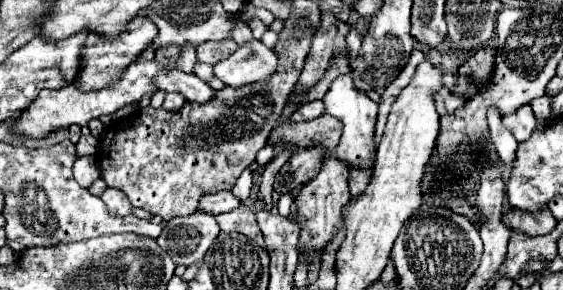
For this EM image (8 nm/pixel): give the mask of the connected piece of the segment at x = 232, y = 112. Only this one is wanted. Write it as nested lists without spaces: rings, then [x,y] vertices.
[[[280,32],[278,44],[274,48],[280,60],[278,74],[274,74],[270,82],[264,82],[262,86],[242,86],[238,90],[228,86],[218,92],[218,98],[214,98],[214,102],[208,102],[206,106],[190,106],[186,102],[180,112],[168,112],[164,108],[154,110],[150,106],[138,112],[136,120],[108,128],[98,148],[98,156],[102,156],[98,164],[108,188],[122,190],[132,206],[144,208],[150,214],[160,216],[162,220],[190,216],[198,212],[198,202],[204,194],[230,190],[242,170],[254,162],[258,150],[266,146],[266,134],[270,134],[270,130],[278,122],[288,94],[298,82],[306,54],[310,50],[310,42],[290,42],[290,38],[282,38],[282,34],[286,32]]]

